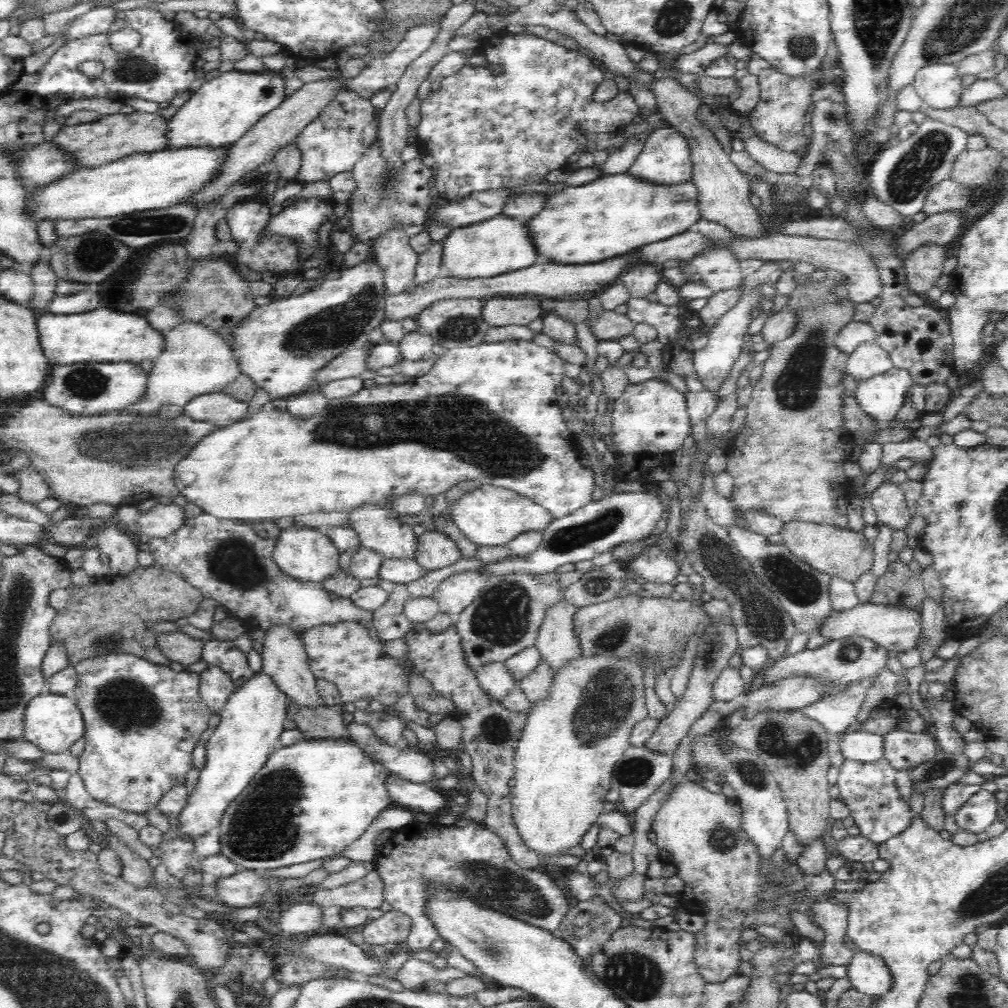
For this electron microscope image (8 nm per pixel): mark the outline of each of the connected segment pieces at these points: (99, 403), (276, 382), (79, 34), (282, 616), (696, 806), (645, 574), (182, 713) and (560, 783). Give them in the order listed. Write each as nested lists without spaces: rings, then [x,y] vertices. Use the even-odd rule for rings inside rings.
[[[79,362],[51,365],[46,384],[40,392],[50,406],[65,410],[72,416],[91,417],[116,413],[142,400],[146,394],[148,373],[132,362]]]
[[[372,253],[360,264],[341,271],[338,278],[323,280],[317,287],[302,295],[257,306],[230,332],[233,333],[233,339],[229,341],[230,347],[238,359],[240,372],[250,377],[258,387],[264,388],[272,401],[302,393],[321,393],[323,384],[358,377],[366,369],[370,347],[368,336],[385,319],[385,273]]]
[[[106,6],[106,8],[95,7],[83,16],[70,22],[67,31],[61,36],[66,36],[66,42],[78,40],[91,34],[102,34],[111,28],[111,25],[117,20],[118,10]]]
[[[202,513],[194,518],[186,517],[184,525],[173,534],[165,538],[146,539],[146,543],[156,565],[176,573],[182,580],[198,589],[204,599],[211,599],[218,605],[225,606],[226,611],[236,614],[239,620],[254,618],[254,624],[258,624],[264,631],[274,625],[286,625],[300,634],[314,626],[326,626],[336,622],[365,624],[373,620],[373,612],[361,610],[349,599],[331,594],[320,582],[300,581],[282,572],[273,557],[281,532],[272,521],[228,521]]]
[[[685,780],[682,783],[678,783],[672,790],[672,792],[668,793],[668,798],[665,800],[663,799],[661,802],[661,806],[659,811],[656,813],[655,817],[653,818],[651,822],[652,829],[654,829],[654,832],[657,836],[656,846],[659,848],[659,850],[666,850],[668,852],[668,856],[670,856],[670,862],[672,862],[672,865],[676,867],[675,874],[678,875],[678,878],[681,878],[684,880],[684,890],[678,896],[680,897],[680,906],[682,906],[687,912],[700,914],[700,916],[704,916],[704,920],[706,920],[706,924],[704,924],[704,927],[695,934],[696,936],[696,954],[694,954],[694,959],[696,960],[696,967],[698,967],[698,973],[705,979],[706,983],[724,983],[728,978],[731,978],[732,975],[736,973],[736,971],[739,968],[741,957],[740,957],[740,950],[741,950],[741,944],[742,944],[742,938],[740,934],[742,934],[742,930],[746,930],[746,928],[756,928],[756,926],[776,926],[776,928],[779,928],[780,930],[783,930],[786,932],[786,935],[792,935],[792,932],[796,933],[797,928],[792,923],[792,920],[790,919],[790,912],[792,910],[798,910],[798,912],[803,912],[804,914],[808,914],[810,917],[811,922],[813,922],[817,927],[818,923],[814,921],[814,913],[812,913],[812,906],[818,901],[818,900],[825,900],[824,896],[822,896],[819,899],[804,899],[802,902],[790,902],[788,905],[779,905],[779,906],[768,906],[768,907],[760,907],[760,904],[762,904],[762,901],[765,899],[767,902],[770,902],[770,900],[774,900],[775,898],[778,898],[779,896],[784,896],[784,894],[798,894],[799,892],[802,892],[804,888],[806,888],[806,883],[808,878],[806,878],[806,875],[804,875],[804,872],[802,872],[800,869],[798,869],[797,861],[788,861],[788,855],[786,855],[786,851],[782,849],[782,847],[778,847],[774,854],[772,854],[772,858],[770,858],[770,863],[772,863],[772,872],[768,874],[768,876],[761,876],[760,866],[761,861],[759,858],[759,850],[758,846],[756,846],[756,843],[746,835],[746,832],[744,832],[744,829],[742,829],[742,825],[740,825],[740,822],[742,822],[742,807],[738,805],[736,801],[730,800],[726,795],[723,794],[714,794],[712,791],[708,791],[705,789],[704,786],[701,785],[698,781],[689,781]],[[782,878],[785,878],[787,880],[787,883],[785,884],[785,889],[772,889],[767,890],[767,888],[761,888],[763,885],[764,879],[774,879],[774,880],[781,880]]]
[[[656,544],[642,550],[625,570],[636,572],[648,582],[669,583],[680,573],[679,565],[670,559],[670,550],[658,551]]]
[[[102,654],[80,660],[74,666],[78,684],[74,690],[78,708],[84,719],[86,748],[79,756],[77,772],[88,794],[98,802],[105,802],[120,810],[146,814],[158,808],[158,802],[174,786],[186,782],[192,770],[192,753],[208,728],[211,710],[201,702],[199,674],[183,670],[176,672],[169,666],[157,665],[135,654]]]
[[[592,654],[574,658],[572,662],[566,662],[566,666],[562,666],[556,674],[553,674],[552,686],[550,686],[550,694],[546,698],[542,698],[540,702],[532,704],[527,711],[526,724],[522,730],[519,746],[516,750],[514,766],[516,784],[511,788],[511,813],[514,824],[518,829],[520,838],[524,841],[530,850],[543,860],[546,856],[568,856],[568,849],[578,846],[582,842],[582,836],[588,832],[596,824],[598,817],[604,813],[603,803],[606,801],[606,794],[610,790],[611,778],[615,765],[622,758],[624,751],[630,748],[630,733],[634,726],[640,721],[648,717],[647,706],[643,685],[643,669],[633,660],[633,658],[618,658],[614,655]]]

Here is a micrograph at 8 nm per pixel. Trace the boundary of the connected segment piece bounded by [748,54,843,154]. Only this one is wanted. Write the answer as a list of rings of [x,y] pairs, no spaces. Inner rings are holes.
[[[754,55],[749,60],[749,73],[759,78],[759,103],[748,113],[751,128],[761,140],[771,145],[776,145],[779,149],[788,152],[798,152],[802,154],[808,148],[811,141],[803,134],[805,125],[805,114],[812,104],[812,94],[821,86],[830,83],[837,84],[842,77],[842,66],[840,62],[834,62],[834,66],[824,72],[820,67],[811,73],[804,73],[798,76],[788,76],[770,67],[762,58]]]

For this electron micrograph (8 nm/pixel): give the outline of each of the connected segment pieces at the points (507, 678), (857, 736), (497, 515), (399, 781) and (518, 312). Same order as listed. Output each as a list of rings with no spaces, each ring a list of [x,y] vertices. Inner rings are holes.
[[[503,662],[488,663],[476,669],[475,673],[482,690],[500,703],[516,684]]]
[[[851,729],[840,737],[842,755],[856,762],[876,762],[884,757],[884,739],[865,730]]]
[[[480,485],[469,494],[463,495],[446,513],[452,518],[463,538],[474,545],[498,547],[507,546],[514,538],[526,532],[543,532],[554,520],[548,510],[530,498],[515,494],[512,490],[491,485]]]
[[[393,773],[386,778],[386,787],[394,804],[404,806],[413,812],[435,814],[446,807],[446,799],[434,784],[424,785],[408,782]]]
[[[494,297],[486,299],[482,306],[482,318],[489,327],[511,324],[528,326],[544,314],[540,309],[540,298]]]

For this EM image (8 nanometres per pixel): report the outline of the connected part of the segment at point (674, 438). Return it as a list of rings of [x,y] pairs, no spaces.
[[[647,380],[630,384],[614,400],[611,412],[612,431],[606,439],[620,466],[614,468],[614,479],[623,479],[637,488],[648,482],[653,467],[659,464],[653,457],[663,453],[678,453],[684,439],[690,433],[690,415],[687,413],[686,397],[668,382]]]

